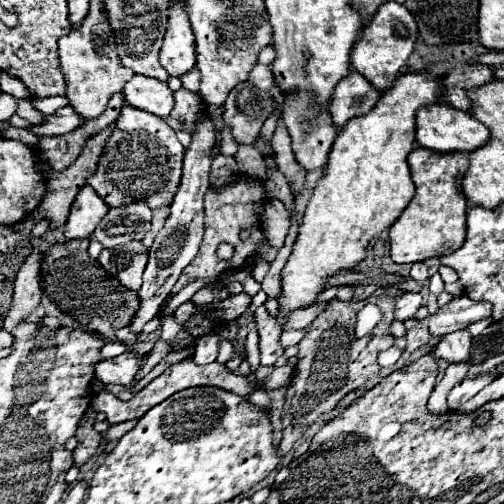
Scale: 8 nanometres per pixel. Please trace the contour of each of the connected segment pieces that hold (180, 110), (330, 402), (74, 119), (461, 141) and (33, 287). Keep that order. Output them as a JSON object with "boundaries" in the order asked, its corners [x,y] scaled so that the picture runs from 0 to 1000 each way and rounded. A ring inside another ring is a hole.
{"boundaries":[[[[365,173],[357,181],[345,185],[345,216],[341,224],[333,228],[329,244],[341,252],[341,256],[361,256],[361,260],[373,260],[381,256],[385,240],[389,240],[389,228],[393,228],[393,216],[397,216],[397,188],[393,185],[381,185],[381,181],[369,181]]],[[[758,569],[758,585],[738,585],[714,597],[655,593],[651,609],[611,649],[603,649],[607,661],[599,677],[587,685],[591,720],[583,728],[583,756],[575,756],[575,764],[567,768],[567,788],[563,788],[563,812],[560,812],[563,863],[556,875],[560,903],[567,903],[583,887],[583,879],[607,863],[619,839],[627,839],[639,827],[651,827],[663,815],[663,808],[683,792],[687,780],[714,772],[718,764],[726,764],[730,752],[754,740],[754,724],[746,708],[754,696],[766,696],[782,681],[782,669],[774,665],[774,641],[782,637],[782,605],[798,585],[802,577],[790,569]],[[726,601],[750,605],[758,617],[758,633],[726,669],[710,673],[702,665],[706,621]]],[[[139,208],[115,216],[111,224],[95,228],[87,248],[63,248],[56,260],[75,272],[83,268],[127,268],[147,260],[151,252],[163,248],[163,232],[155,232],[155,224],[147,224],[147,216],[139,216]]],[[[857,204],[825,220],[825,280],[833,292],[869,304],[901,304],[901,300],[933,304],[940,296],[952,296],[968,280],[968,256],[933,224],[909,220],[885,204]]],[[[67,498],[52,510],[48,526],[40,530],[28,562],[28,585],[20,617],[8,633],[8,653],[24,657],[36,641],[44,641],[79,601],[83,573],[79,573],[79,502]]]]}

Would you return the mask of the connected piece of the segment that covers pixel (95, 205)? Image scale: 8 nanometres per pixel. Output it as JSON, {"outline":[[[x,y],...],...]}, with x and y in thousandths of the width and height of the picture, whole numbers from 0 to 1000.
{"outline":[[[167,367],[147,395],[147,407],[139,415],[139,431],[127,446],[127,470],[131,474],[171,474],[190,454],[194,438],[210,427],[214,407],[179,375],[179,367]]]}

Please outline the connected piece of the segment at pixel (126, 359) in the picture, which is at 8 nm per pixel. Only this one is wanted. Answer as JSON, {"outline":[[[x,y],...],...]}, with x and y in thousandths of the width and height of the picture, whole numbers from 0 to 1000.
{"outline":[[[250,696],[222,712],[198,712],[194,724],[187,728],[187,740],[202,760],[238,760],[238,764],[262,768],[274,732],[278,724],[270,704]]]}

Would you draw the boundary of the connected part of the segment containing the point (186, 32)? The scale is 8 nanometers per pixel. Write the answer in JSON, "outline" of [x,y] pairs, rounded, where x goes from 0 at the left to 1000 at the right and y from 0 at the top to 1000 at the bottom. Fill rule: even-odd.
{"outline":[[[337,2],[333,10],[333,58],[317,97],[317,129],[325,129],[333,149],[349,153],[389,129],[385,65],[369,34],[369,2]]]}

